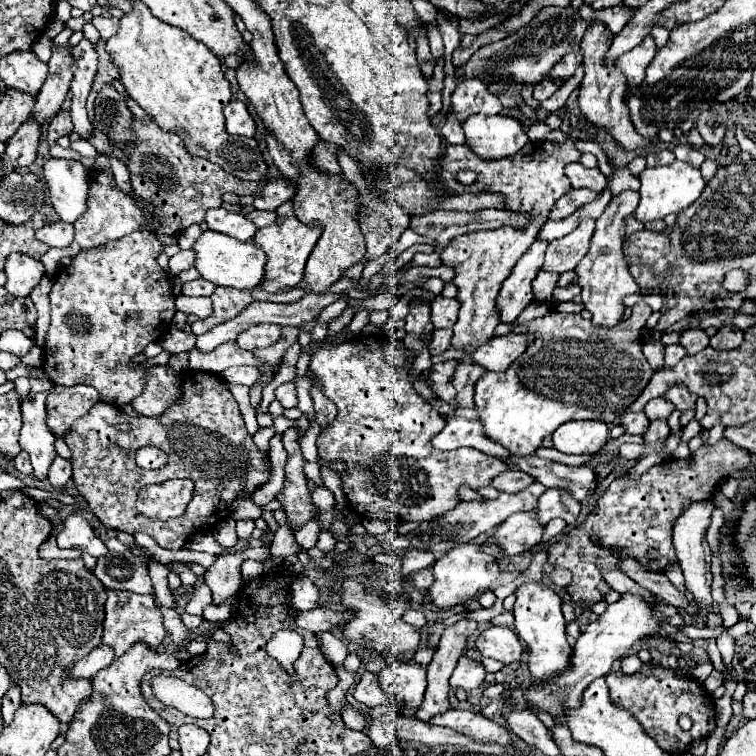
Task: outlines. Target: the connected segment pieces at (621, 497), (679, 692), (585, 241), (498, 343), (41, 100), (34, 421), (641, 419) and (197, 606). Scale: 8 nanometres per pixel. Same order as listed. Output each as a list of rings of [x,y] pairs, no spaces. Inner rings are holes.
[[[720,439],[712,447],[702,445],[688,459],[662,461],[636,481],[628,481],[624,477],[614,479],[586,519],[562,533],[558,541],[550,543],[548,563],[572,573],[572,581],[566,585],[566,593],[572,603],[584,611],[590,611],[594,603],[602,601],[604,595],[612,591],[608,581],[602,577],[602,569],[620,571],[620,555],[614,555],[612,549],[624,549],[650,571],[666,573],[670,565],[678,563],[672,543],[672,529],[680,513],[692,503],[712,501],[722,483],[734,473],[744,471],[744,467],[750,467],[750,463],[750,451],[728,439]]]
[[[644,663],[642,669],[634,675],[626,675],[622,671],[612,671],[606,677],[610,699],[614,705],[630,711],[638,723],[642,725],[644,733],[648,733],[660,749],[678,755],[688,753],[692,743],[698,739],[706,739],[716,729],[716,707],[710,693],[704,689],[700,681],[688,675],[678,675],[670,667],[662,667],[660,663]],[[678,715],[690,715],[694,725],[690,731],[682,731],[678,727]]]
[[[582,219],[580,225],[562,239],[554,239],[548,245],[544,271],[572,271],[588,253],[590,239],[594,235],[594,219]]]
[[[508,333],[502,337],[492,337],[488,345],[482,345],[476,349],[472,357],[476,357],[476,363],[486,367],[488,371],[506,371],[534,341],[536,337],[532,333]]]
[[[70,47],[52,49],[52,59],[48,61],[48,79],[44,81],[40,93],[36,95],[36,103],[32,107],[30,119],[34,119],[42,129],[48,127],[50,119],[60,111],[72,81],[72,57]]]
[[[28,393],[22,401],[22,431],[20,447],[30,455],[34,477],[44,479],[50,463],[56,457],[54,437],[46,423],[46,393]]]
[[[630,411],[630,413],[624,413],[620,417],[620,425],[626,429],[626,433],[632,433],[632,435],[642,435],[648,431],[648,417],[644,411]]]
[[[206,583],[198,585],[192,589],[192,595],[188,599],[188,605],[186,605],[186,611],[190,615],[202,616],[202,611],[210,605],[212,601],[212,593],[210,593],[210,587]]]

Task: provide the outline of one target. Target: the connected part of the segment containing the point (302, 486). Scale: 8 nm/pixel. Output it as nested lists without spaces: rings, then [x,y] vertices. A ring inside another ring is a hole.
[[[302,415],[296,421],[296,425],[286,429],[282,435],[282,443],[288,453],[288,463],[286,463],[284,489],[278,497],[278,501],[282,503],[282,509],[286,511],[290,525],[296,525],[296,527],[302,527],[306,521],[310,521],[312,513],[316,509],[316,505],[310,499],[308,485],[306,485],[306,475],[304,475],[306,459],[302,457],[300,445],[298,445],[300,435],[308,429],[310,429],[308,415]]]

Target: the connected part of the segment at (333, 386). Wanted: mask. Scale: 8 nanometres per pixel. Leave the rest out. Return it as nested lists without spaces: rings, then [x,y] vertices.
[[[356,337],[356,339],[352,339],[352,341],[342,341],[342,343],[324,343],[324,345],[320,345],[320,347],[312,353],[308,371],[314,375],[316,385],[322,387],[322,393],[324,393],[324,395],[336,405],[336,409],[338,409],[336,419],[334,419],[334,421],[326,427],[326,431],[322,431],[320,437],[318,437],[318,451],[320,451],[320,457],[326,459],[326,461],[336,461],[336,459],[338,459],[338,461],[344,461],[344,463],[348,465],[348,473],[342,475],[342,487],[344,487],[346,499],[350,501],[352,509],[354,509],[358,515],[362,515],[362,517],[366,517],[366,519],[416,521],[416,523],[422,523],[422,521],[430,521],[432,517],[440,517],[442,513],[454,509],[454,507],[460,503],[460,499],[458,499],[458,489],[460,489],[462,485],[468,485],[468,487],[474,489],[474,491],[480,489],[480,487],[492,485],[492,479],[494,479],[496,475],[504,473],[504,471],[508,469],[508,463],[506,463],[506,461],[500,461],[500,459],[494,459],[494,457],[488,457],[488,455],[484,455],[484,453],[480,453],[480,451],[476,453],[476,449],[470,449],[470,447],[462,447],[462,449],[454,449],[454,451],[434,451],[434,449],[428,445],[428,441],[430,441],[430,437],[434,437],[436,433],[440,433],[440,429],[444,427],[444,421],[442,421],[440,413],[438,413],[436,409],[432,409],[432,407],[412,389],[410,377],[408,377],[410,365],[408,365],[406,369],[396,369],[396,367],[392,367],[392,365],[384,359],[384,355],[382,355],[382,345],[384,345],[384,339],[380,339],[380,337]]]

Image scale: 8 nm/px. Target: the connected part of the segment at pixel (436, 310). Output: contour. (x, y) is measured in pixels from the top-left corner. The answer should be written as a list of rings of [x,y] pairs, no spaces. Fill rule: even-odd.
[[[438,295],[432,303],[430,303],[430,315],[432,315],[432,323],[434,327],[452,327],[456,323],[456,309],[460,307],[460,303],[456,299],[446,299],[442,295]]]

